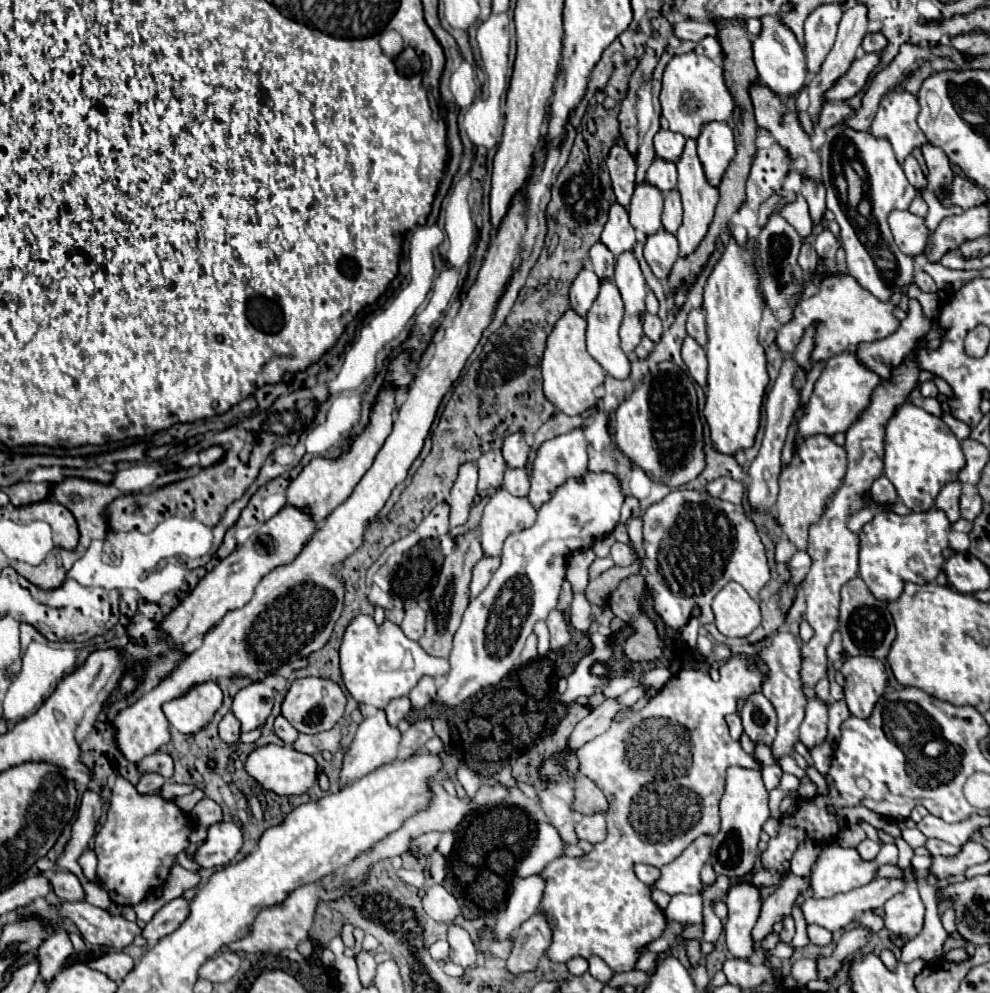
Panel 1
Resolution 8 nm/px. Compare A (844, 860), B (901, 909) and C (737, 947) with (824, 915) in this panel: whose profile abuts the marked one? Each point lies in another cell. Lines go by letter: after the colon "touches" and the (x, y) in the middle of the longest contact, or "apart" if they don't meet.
A: touches (840, 892)
B: touches (898, 892)
C: apart

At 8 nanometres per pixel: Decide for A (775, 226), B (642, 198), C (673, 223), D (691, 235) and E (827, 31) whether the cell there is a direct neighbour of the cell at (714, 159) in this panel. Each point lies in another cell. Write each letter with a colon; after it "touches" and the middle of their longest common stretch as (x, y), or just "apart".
A: apart
B: apart
C: apart
D: touches (702, 166)
E: apart

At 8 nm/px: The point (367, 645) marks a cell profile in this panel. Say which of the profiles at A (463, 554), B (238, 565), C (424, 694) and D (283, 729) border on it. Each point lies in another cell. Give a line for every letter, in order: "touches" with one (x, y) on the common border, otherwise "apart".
A: touches (430, 654)
B: apart
C: touches (421, 678)
D: apart

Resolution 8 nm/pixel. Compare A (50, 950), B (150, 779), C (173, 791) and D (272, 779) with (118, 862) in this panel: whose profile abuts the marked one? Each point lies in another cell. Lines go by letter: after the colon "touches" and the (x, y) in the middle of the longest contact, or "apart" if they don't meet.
A: apart
B: touches (143, 792)
C: touches (164, 798)
D: apart

